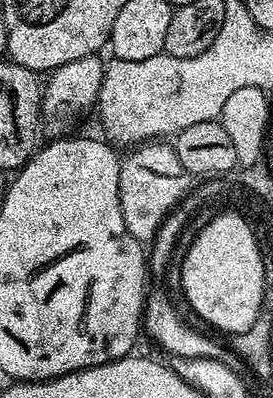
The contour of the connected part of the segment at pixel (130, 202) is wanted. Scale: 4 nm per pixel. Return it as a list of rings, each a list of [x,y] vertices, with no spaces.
[[[149,141],[138,146],[129,156],[121,159],[119,169],[119,205],[123,209],[123,221],[131,237],[149,241],[156,236],[161,223],[178,206],[177,203],[189,191],[191,176],[183,169],[176,150],[165,141]]]

